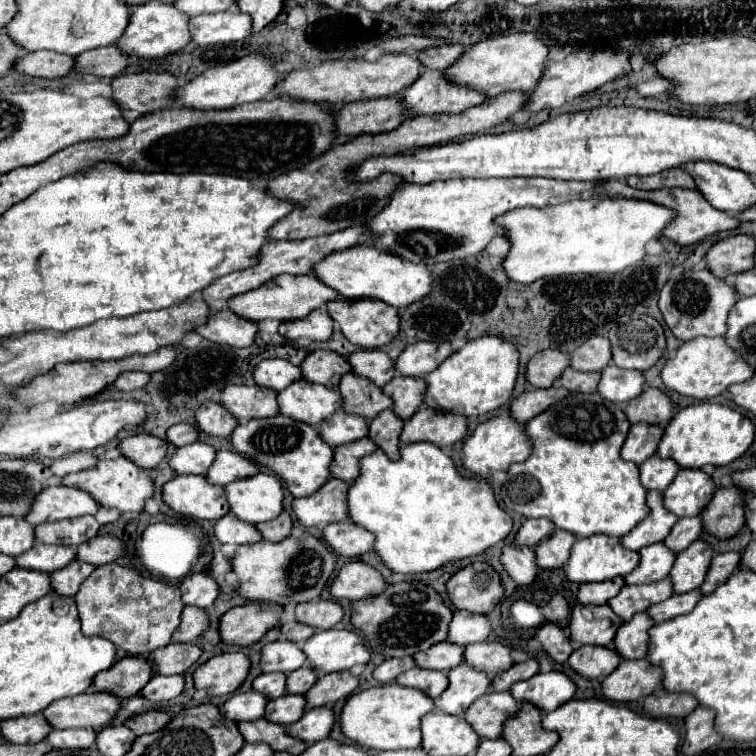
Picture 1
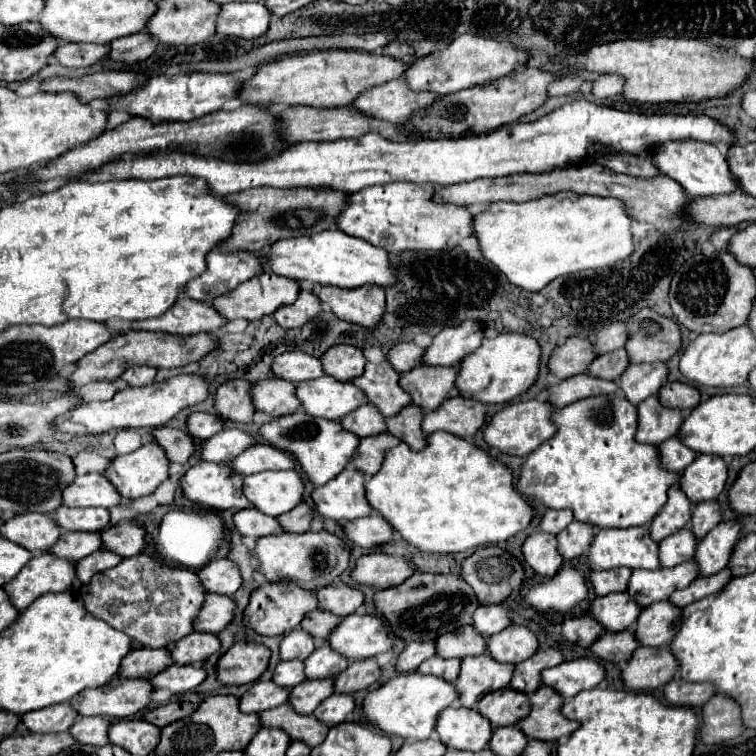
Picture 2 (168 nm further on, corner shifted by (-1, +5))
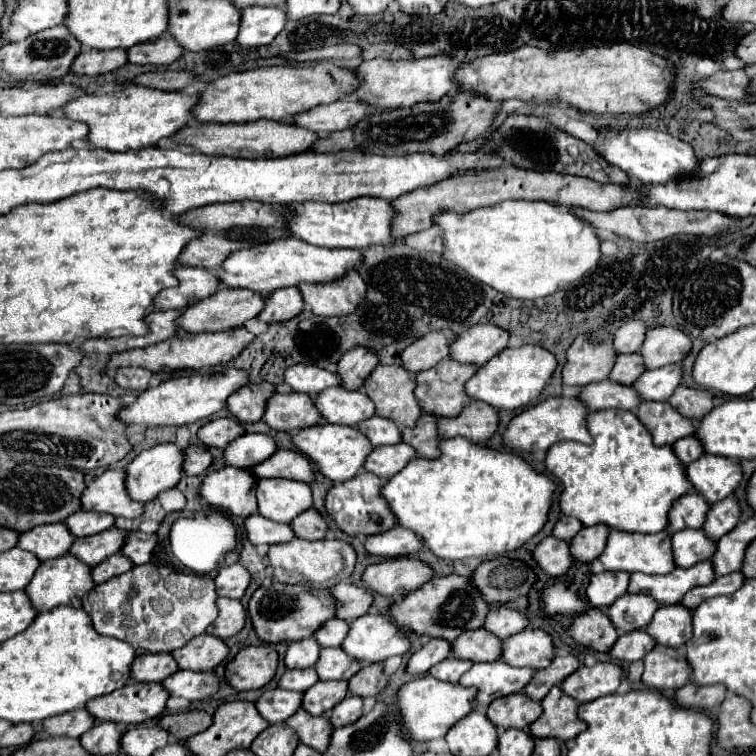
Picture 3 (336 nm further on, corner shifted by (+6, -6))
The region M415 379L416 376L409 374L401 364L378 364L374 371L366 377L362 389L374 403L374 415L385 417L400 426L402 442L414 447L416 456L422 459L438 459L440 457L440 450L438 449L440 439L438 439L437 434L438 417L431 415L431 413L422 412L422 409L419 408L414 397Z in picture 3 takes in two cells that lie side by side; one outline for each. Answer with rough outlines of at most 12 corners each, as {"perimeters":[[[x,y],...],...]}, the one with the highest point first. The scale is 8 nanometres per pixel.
{"perimeters":[[[380,365],[362,389],[374,415],[400,428],[416,425],[422,409],[416,376]],[[422,412],[400,428],[402,442],[422,459],[438,459],[438,417]]]}

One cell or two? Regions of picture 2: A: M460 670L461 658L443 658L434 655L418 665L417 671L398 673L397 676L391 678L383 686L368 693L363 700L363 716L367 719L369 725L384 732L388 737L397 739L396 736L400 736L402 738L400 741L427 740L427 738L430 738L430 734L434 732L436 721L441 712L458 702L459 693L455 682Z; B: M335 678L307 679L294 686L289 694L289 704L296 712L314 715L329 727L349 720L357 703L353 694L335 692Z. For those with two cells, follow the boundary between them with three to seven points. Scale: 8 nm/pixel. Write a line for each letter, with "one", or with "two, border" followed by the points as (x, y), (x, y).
A: two, border (416, 671), (438, 675), (454, 683)
B: two, border (335, 693), (326, 697), (313, 711), (313, 714)

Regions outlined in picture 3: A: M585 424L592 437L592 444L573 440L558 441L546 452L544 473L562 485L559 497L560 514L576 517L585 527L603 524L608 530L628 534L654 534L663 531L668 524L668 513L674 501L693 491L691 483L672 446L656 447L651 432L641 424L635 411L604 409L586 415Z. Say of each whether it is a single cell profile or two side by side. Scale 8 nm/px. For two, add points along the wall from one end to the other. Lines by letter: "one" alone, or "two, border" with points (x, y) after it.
A: one

